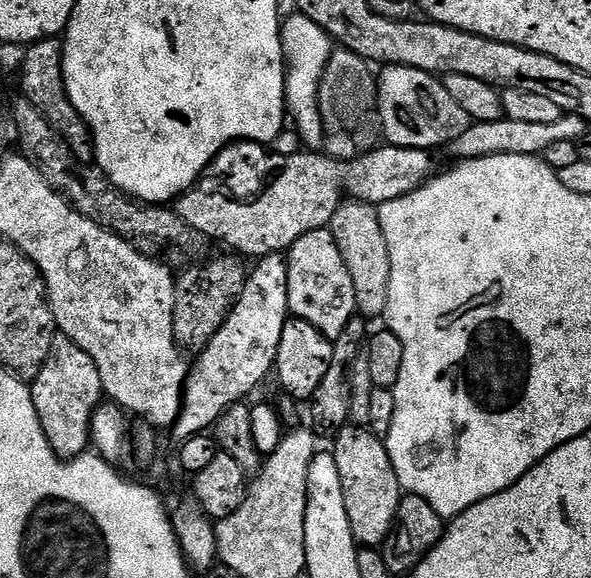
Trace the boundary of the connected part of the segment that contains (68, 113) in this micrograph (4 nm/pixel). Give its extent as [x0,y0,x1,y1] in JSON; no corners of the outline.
[20,37,94,163]

